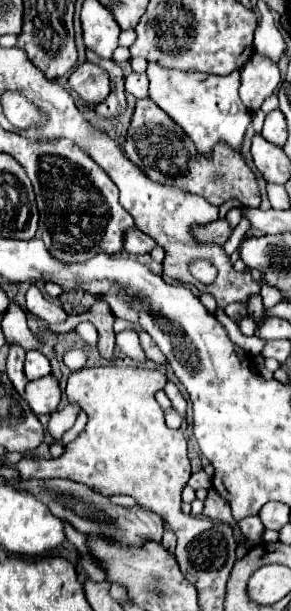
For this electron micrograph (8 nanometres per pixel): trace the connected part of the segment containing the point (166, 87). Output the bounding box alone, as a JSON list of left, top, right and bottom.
[149,62,251,154]

